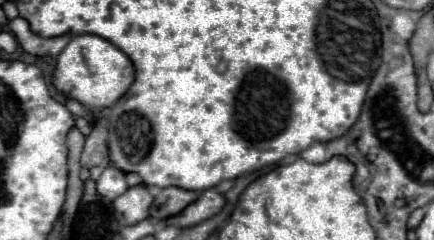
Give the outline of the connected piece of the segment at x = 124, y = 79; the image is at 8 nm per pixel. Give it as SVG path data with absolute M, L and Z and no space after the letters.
M76 35L56 57L52 85L64 97L82 103L92 111L102 111L112 107L132 85L134 65L132 61L110 41L98 35Z

